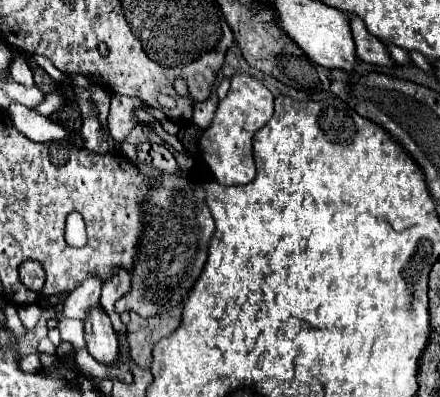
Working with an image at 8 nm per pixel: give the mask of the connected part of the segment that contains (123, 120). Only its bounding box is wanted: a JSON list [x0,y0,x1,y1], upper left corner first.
[108,95,144,141]

